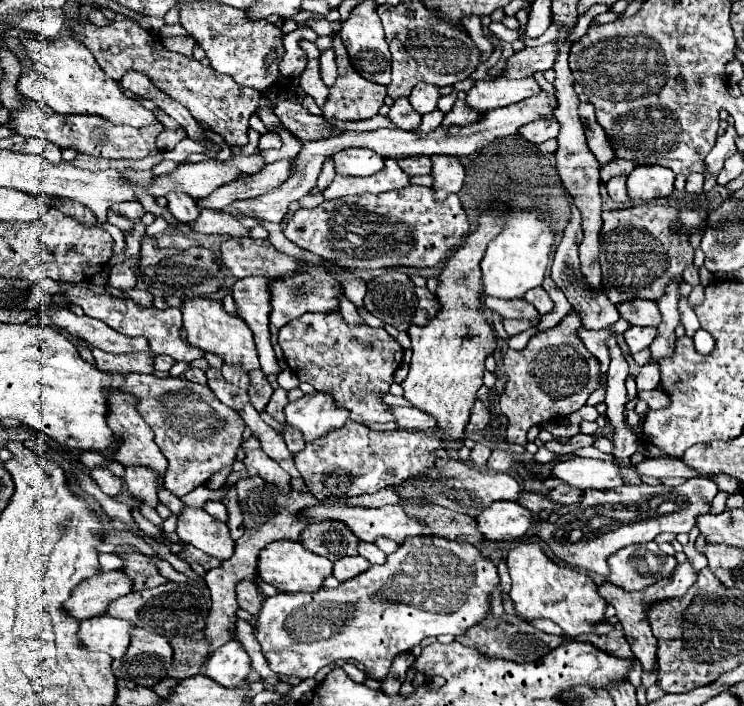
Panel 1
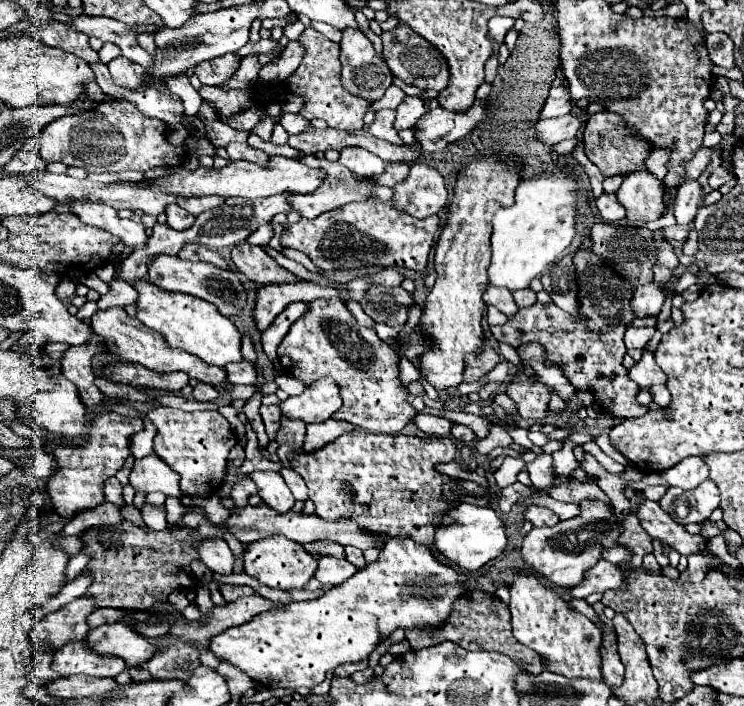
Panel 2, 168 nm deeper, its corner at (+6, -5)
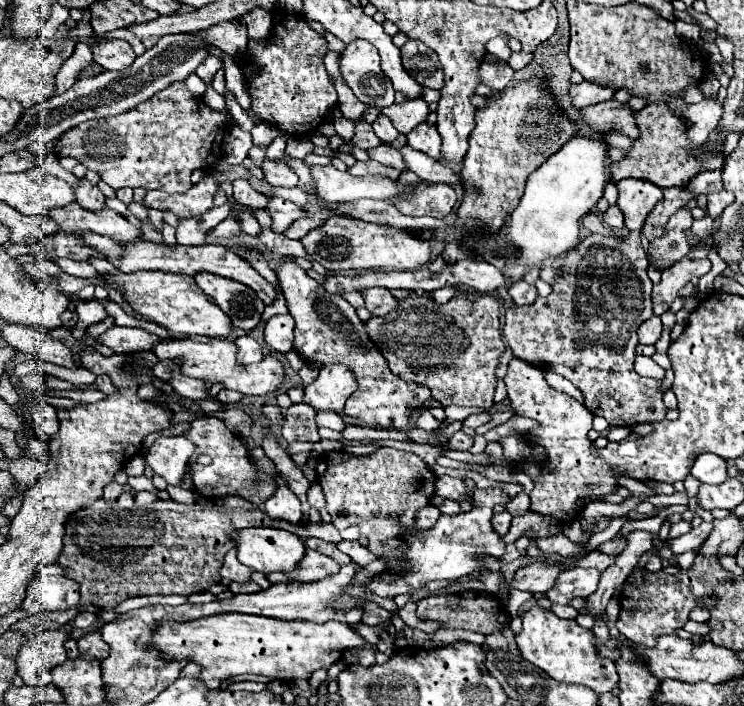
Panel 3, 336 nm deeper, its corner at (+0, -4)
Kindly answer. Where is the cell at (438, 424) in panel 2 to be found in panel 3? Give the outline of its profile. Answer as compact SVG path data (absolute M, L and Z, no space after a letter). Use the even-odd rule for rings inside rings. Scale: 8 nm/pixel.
M478 413L478 415L470 415L462 421L462 427L468 427L468 429L478 429L480 425L488 423L490 421L490 415L488 413Z

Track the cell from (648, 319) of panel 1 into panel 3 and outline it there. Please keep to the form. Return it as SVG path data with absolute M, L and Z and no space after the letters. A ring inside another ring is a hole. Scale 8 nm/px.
M684 257L678 261L678 265L672 265L670 269L662 271L660 283L654 285L652 289L652 303L660 305L670 305L676 297L680 297L680 289L692 279L692 277L702 277L710 271L710 261L708 259L688 259Z

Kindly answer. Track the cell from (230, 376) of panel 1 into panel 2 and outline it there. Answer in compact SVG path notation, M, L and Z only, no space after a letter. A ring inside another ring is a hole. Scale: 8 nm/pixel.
M240 360L236 364L224 366L228 372L228 380L232 384L254 384L256 382L256 368L248 360Z

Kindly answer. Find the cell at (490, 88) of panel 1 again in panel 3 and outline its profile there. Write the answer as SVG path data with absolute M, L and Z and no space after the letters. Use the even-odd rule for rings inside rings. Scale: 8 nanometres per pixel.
M428 121L416 125L416 129L408 133L408 145L434 159L442 157L442 137L436 131L436 125L430 125Z

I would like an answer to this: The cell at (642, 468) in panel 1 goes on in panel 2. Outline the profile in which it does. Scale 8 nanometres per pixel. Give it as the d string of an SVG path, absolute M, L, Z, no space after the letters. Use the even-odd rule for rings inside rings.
M690 456L690 458L684 458L678 466L664 470L662 476L670 486L692 490L708 478L708 466L700 456Z

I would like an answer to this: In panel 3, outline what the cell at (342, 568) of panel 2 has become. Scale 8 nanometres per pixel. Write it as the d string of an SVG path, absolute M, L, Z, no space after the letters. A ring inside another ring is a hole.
M308 549L304 559L302 559L302 563L292 573L286 573L286 575L296 579L296 581L304 581L306 583L306 581L326 579L326 577L338 573L338 569L340 569L340 565L332 557Z

